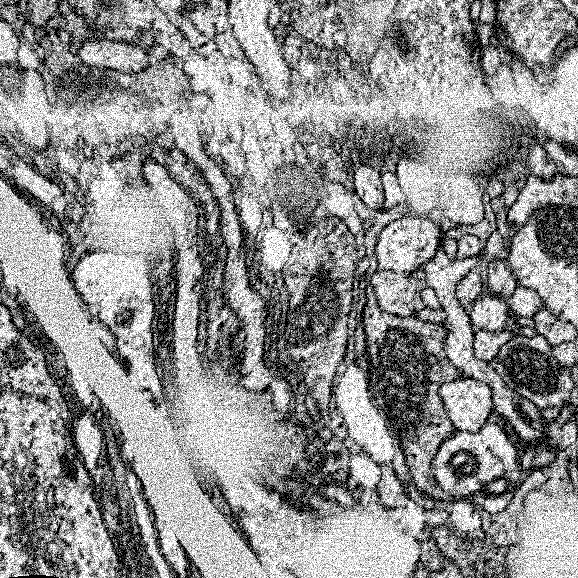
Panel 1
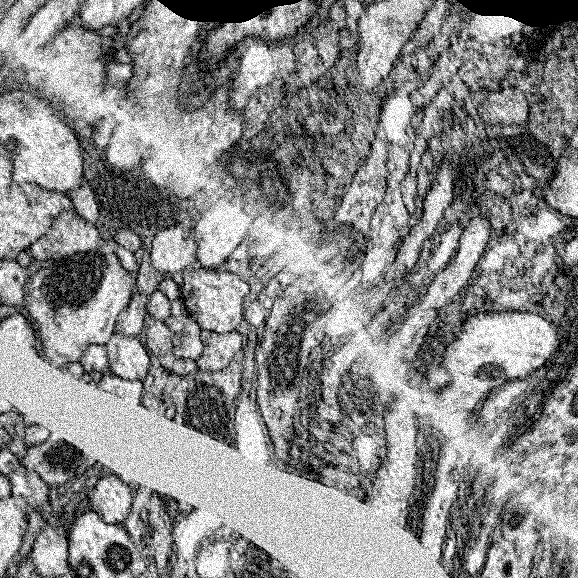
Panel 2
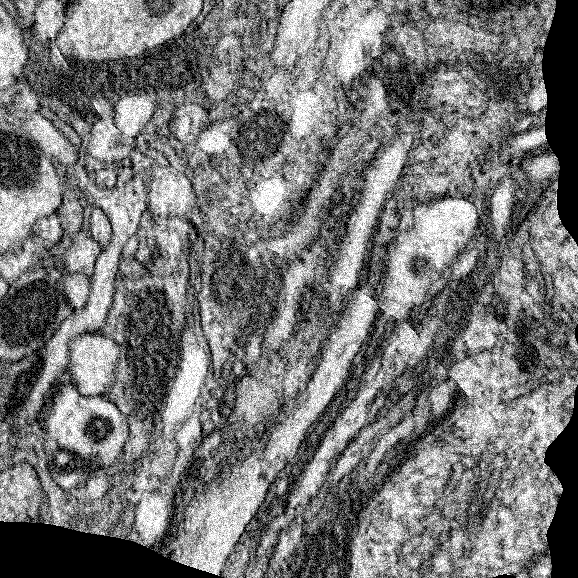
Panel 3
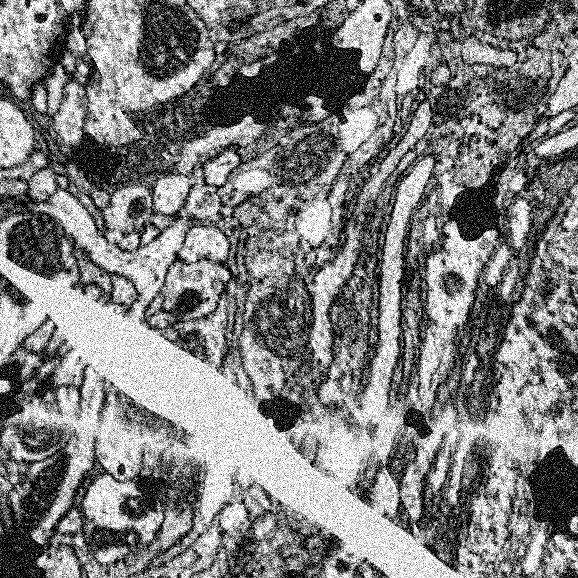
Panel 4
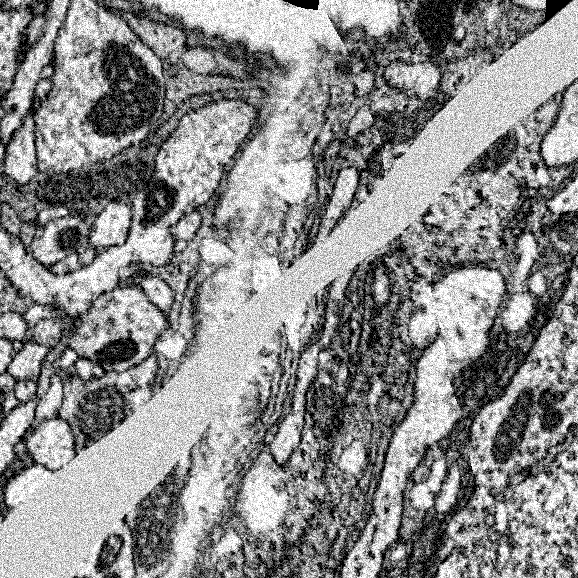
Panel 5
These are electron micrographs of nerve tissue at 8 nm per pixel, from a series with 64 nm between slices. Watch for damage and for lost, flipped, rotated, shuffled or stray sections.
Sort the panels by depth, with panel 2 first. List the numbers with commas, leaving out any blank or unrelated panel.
2, 1, 3, 4, 5

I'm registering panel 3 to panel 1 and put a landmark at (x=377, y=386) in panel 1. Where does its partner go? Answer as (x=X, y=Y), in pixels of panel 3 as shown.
(x=171, y=353)

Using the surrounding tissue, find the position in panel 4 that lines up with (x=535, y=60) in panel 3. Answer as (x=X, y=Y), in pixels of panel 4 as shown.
(x=551, y=64)

